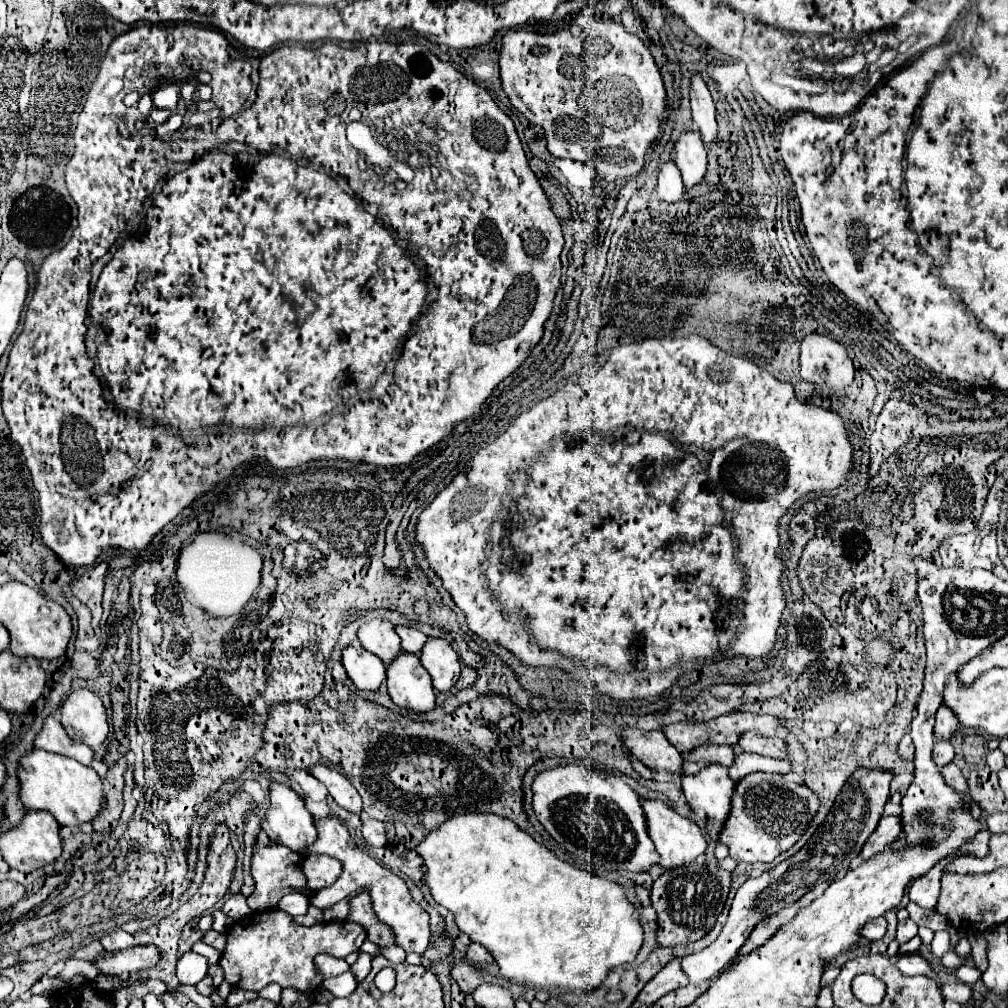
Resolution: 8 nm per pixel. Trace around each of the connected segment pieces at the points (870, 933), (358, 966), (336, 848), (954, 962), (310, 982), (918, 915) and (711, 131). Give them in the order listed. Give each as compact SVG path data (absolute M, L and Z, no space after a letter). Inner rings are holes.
M878 916L878 918L872 918L864 924L862 928L862 936L868 938L868 940L880 940L882 934L884 934L884 928L886 928L886 918L884 916Z
M360 952L358 960L352 964L352 968L350 968L350 970L356 974L358 982L360 982L360 980L364 980L364 976L370 972L370 962L372 962L372 956L370 956L370 954L366 954L366 952Z
M328 816L324 820L316 820L316 828L318 828L318 840L316 840L316 844L312 844L310 852L326 854L326 856L336 858L342 864L342 874L340 874L340 878L332 886L326 886L320 892L314 892L310 896L312 906L316 906L320 910L328 910L334 904L338 904L340 900L344 900L346 896L354 894L356 890L364 890L372 898L372 908L374 908L378 920L394 930L396 944L402 946L408 954L410 952L424 954L426 946L430 942L430 916L428 916L428 912L420 904L414 902L406 882L400 876L396 876L390 870L386 870L384 866L380 866L366 852L362 852L356 846L356 842L352 840L352 836L348 834L346 826L340 824L338 818Z
M954 951L944 954L944 956L941 958L941 962L947 968L958 966L960 964L975 967L972 955L969 955L968 957L961 957L958 956Z
M266 910L252 912L246 918L238 920L228 930L228 944L220 958L220 966L224 976L228 978L228 970L238 976L238 988L260 992L268 984L276 982L282 988L294 986L302 992L314 992L320 986L320 978L314 972L314 956L330 954L330 956L348 956L356 952L366 940L364 928L352 922L324 922L314 926L298 926L292 916L284 910ZM266 962L276 962L276 966L268 968Z
M910 902L906 908L908 908L908 912L910 912L910 918L912 918L918 926L928 926L928 928L934 930L934 932L948 928L948 920L946 920L944 916L940 916L936 910L920 908L920 906L914 904L914 902Z
M698 74L690 86L690 104L692 104L692 118L698 126L704 144L710 144L718 138L718 122L716 122L716 108L704 78Z

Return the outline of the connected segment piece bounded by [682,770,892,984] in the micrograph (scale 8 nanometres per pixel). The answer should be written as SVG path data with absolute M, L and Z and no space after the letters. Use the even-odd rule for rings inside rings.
M856 770L852 780L844 786L844 792L836 798L834 808L818 828L818 832L808 840L808 844L796 852L796 856L780 862L776 868L762 872L756 878L748 878L736 892L728 922L724 924L722 934L714 944L704 948L698 954L682 958L682 970L690 984L700 984L710 980L714 974L724 970L724 966L738 954L742 944L750 938L752 930L764 922L768 916L782 910L786 904L802 898L806 892L814 890L818 884L828 882L838 872L844 872L848 864L860 854L868 836L874 832L884 804L890 796L892 776L880 770Z

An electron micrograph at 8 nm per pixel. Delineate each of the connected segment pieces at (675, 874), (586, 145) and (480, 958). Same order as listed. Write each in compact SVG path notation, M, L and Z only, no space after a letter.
M686 864L686 868L666 870L652 884L652 906L658 912L658 942L660 946L686 946L688 942L696 942L704 938L716 924L720 916L728 890L730 890L730 872L710 866Z
M580 16L556 34L508 30L508 34L502 36L500 76L512 106L530 122L544 128L550 154L578 162L590 160L602 178L612 176L624 180L638 176L634 170L642 172L646 154L652 148L652 138L662 134L662 120L668 110L664 80L644 42L626 32L618 22L596 22Z
M470 944L470 946L468 946L468 952L466 952L466 960L474 962L474 964L486 964L488 952L486 952L486 948L482 948L480 944Z

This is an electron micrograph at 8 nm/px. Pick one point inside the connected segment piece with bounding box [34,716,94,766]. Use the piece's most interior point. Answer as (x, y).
(53, 737)

